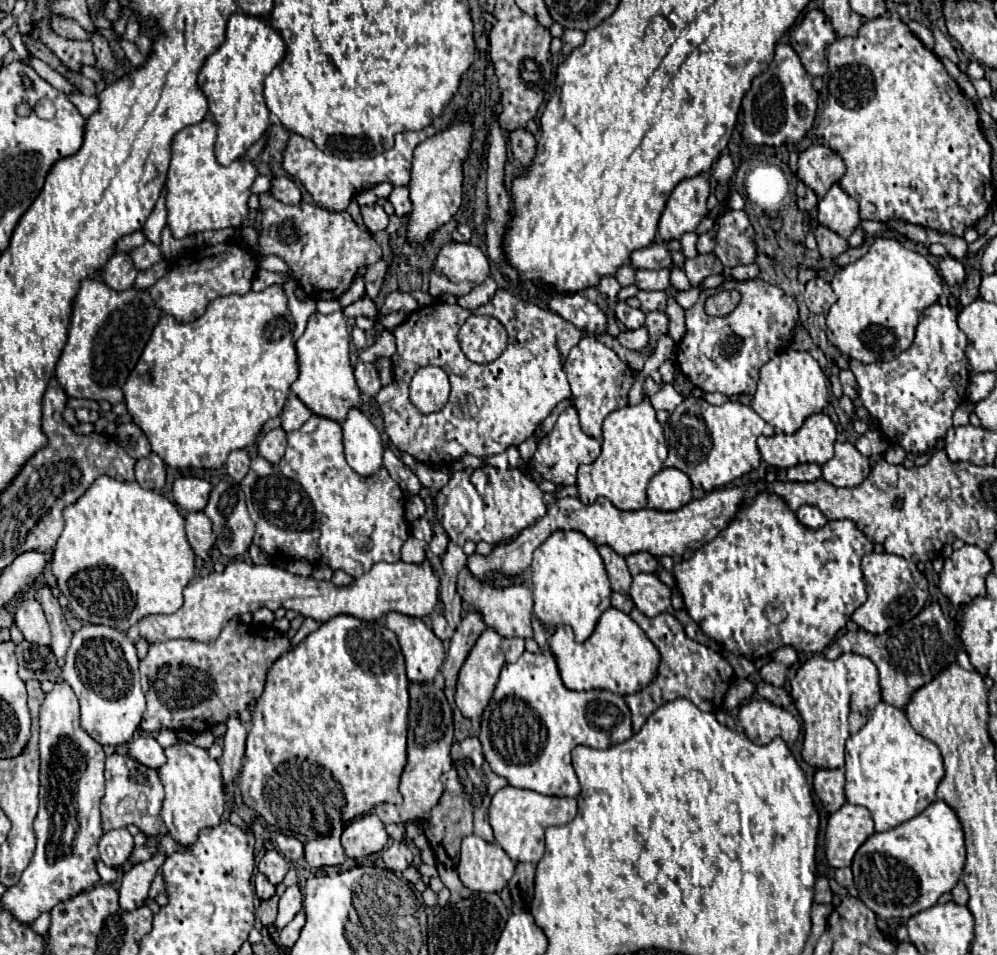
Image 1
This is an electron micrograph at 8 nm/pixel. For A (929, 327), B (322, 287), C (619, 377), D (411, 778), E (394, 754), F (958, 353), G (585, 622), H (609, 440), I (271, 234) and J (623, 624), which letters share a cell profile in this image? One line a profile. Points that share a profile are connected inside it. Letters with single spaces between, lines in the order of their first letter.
A F
B I
C
D
E
G
H
J

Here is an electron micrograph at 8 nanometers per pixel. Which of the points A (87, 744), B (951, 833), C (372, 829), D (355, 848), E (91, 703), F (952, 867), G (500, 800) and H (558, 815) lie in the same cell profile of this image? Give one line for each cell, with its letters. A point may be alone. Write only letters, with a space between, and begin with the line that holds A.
A
B F
C D
E
G H

